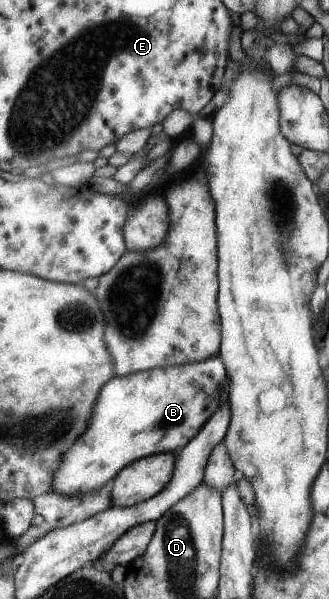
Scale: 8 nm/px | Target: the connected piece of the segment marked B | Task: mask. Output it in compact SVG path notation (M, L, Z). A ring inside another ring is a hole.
M220 353L198 363L154 368L120 377L113 376L101 388L84 433L78 435L77 441L74 441L74 444L70 445L68 451L62 455L62 464L57 471L54 471L50 491L62 495L88 493L101 488L105 481L112 479L134 460L156 453L176 452L184 448L206 421L209 421L212 413L220 407L220 403L229 399L229 389L228 373L224 363L221 362Z

